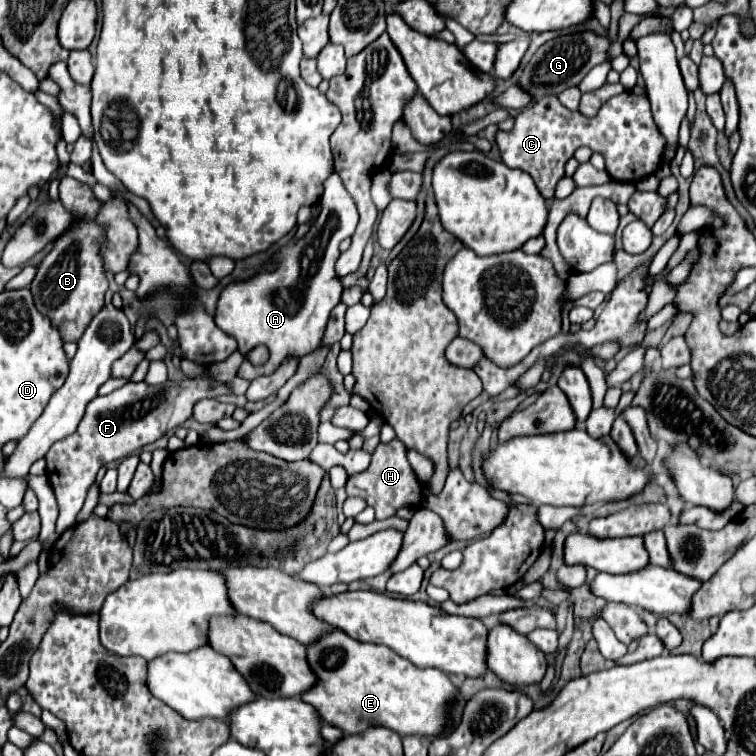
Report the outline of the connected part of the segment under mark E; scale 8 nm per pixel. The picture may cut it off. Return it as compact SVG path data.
M342 630L324 636L306 650L312 670L320 674L320 686L304 694L302 700L316 706L322 720L344 730L344 734L382 726L400 736L440 736L452 728L450 710L460 692L444 672L416 668L388 646L358 642Z

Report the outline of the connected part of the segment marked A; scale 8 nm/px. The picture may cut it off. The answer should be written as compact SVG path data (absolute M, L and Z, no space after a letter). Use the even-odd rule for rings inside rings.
M336 172L324 182L320 202L322 212L306 236L290 238L288 244L270 256L266 264L276 264L274 270L266 266L256 276L236 280L220 292L214 314L216 326L238 342L238 350L244 356L258 344L266 344L270 350L270 358L262 366L254 366L244 358L238 376L248 382L274 374L288 358L302 358L314 352L322 344L332 308L340 302L344 288L334 272L334 264L340 256L340 242L350 238L356 230L358 210Z

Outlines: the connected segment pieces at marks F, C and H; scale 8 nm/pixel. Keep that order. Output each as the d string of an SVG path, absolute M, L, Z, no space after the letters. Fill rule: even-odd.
M194 378L184 382L164 382L158 386L150 386L146 382L128 382L126 386L106 394L96 396L84 412L74 434L58 440L50 452L46 454L50 484L56 492L56 500L60 506L60 516L56 522L56 532L76 524L76 514L80 512L88 488L92 486L98 470L106 462L114 462L118 458L126 458L132 452L138 452L146 444L156 442L160 436L178 428L186 418L192 416L192 406L200 398L216 398L220 394L228 394L230 388L222 382L208 378Z
M632 92L612 96L594 118L564 108L556 96L544 96L514 118L510 132L500 130L496 142L504 164L530 174L546 200L554 198L554 186L564 176L564 164L580 146L604 154L608 174L620 182L636 182L654 174L664 150L664 138L656 130L648 98Z
M392 440L388 444L378 444L376 450L372 452L372 462L364 472L352 474L348 484L346 484L346 494L348 496L358 496L364 498L368 506L376 510L376 518L384 520L394 516L402 508L420 508L426 492L426 484L416 476L414 468L410 466L406 458L406 448L400 440Z

